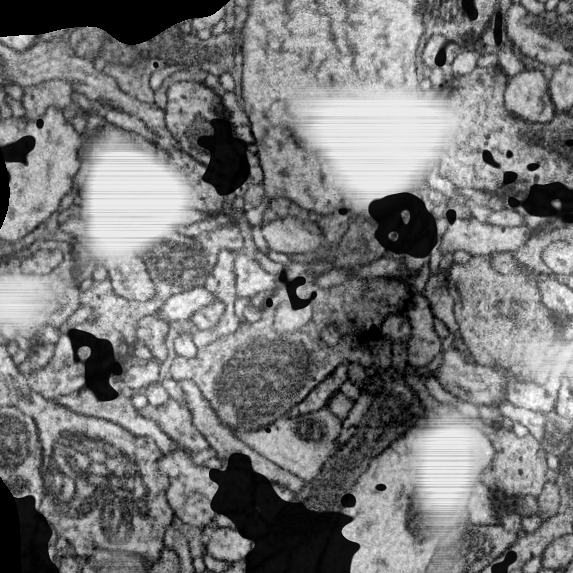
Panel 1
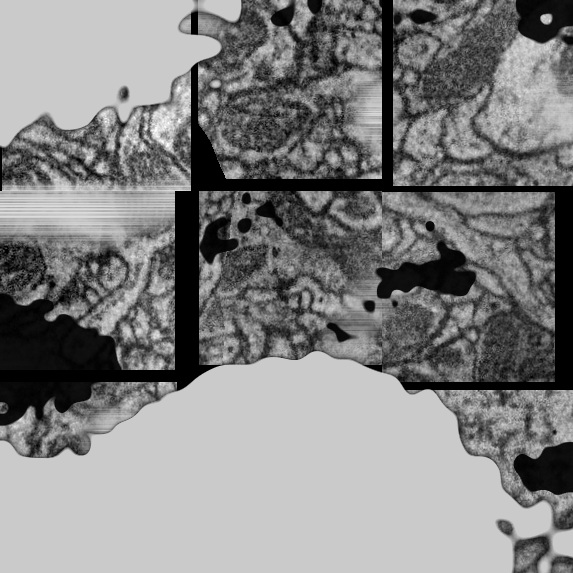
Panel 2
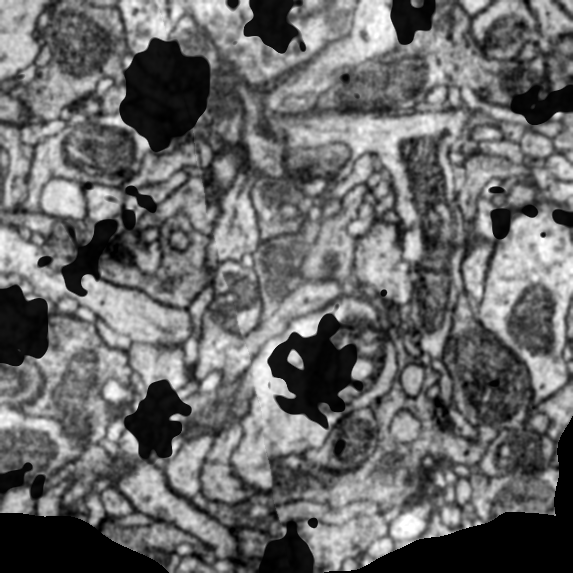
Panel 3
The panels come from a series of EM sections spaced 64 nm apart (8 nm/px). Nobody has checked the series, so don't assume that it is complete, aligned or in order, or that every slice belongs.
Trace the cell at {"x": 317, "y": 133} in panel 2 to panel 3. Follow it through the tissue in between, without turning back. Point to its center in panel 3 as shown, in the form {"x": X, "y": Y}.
{"x": 48, "y": 509}

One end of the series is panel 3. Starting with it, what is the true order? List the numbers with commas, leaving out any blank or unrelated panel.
3, 2, 1

